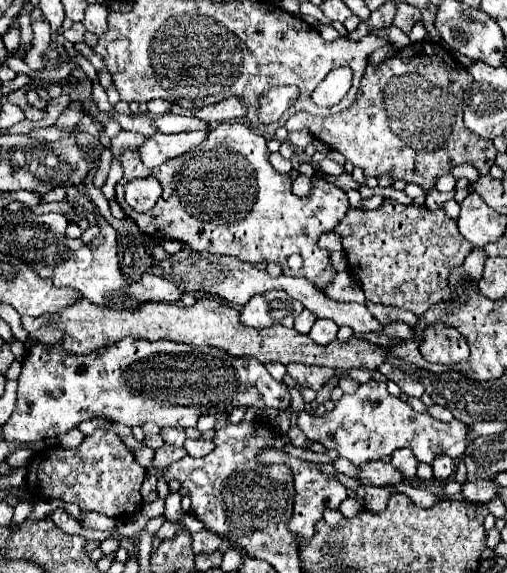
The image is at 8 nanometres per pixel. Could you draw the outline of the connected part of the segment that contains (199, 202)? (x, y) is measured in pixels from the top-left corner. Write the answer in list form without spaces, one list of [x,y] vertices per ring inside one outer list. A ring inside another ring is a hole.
[[[242,122],[218,124],[210,130],[210,136],[200,148],[174,160],[166,160],[154,170],[148,170],[142,164],[136,150],[124,150],[118,158],[124,168],[124,178],[116,184],[116,200],[126,216],[150,238],[186,242],[196,252],[208,250],[250,264],[262,260],[276,262],[282,266],[282,274],[308,278],[322,290],[336,272],[330,266],[330,254],[318,248],[316,242],[322,232],[334,230],[342,220],[350,208],[348,196],[328,182],[314,180],[312,194],[298,198],[290,192],[292,180],[288,174],[276,172],[268,162],[268,156],[266,138]],[[146,176],[156,176],[160,180],[162,196],[152,210],[140,214],[124,200],[124,186],[134,178]],[[290,254],[300,254],[304,258],[304,266],[296,272],[286,264]]]

